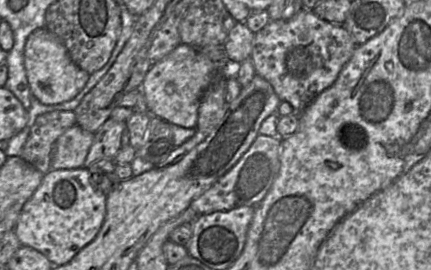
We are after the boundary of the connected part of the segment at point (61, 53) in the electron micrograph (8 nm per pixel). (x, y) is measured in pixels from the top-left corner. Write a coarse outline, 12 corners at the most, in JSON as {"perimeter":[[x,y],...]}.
{"perimeter":[[46,27],[29,35],[24,65],[45,105],[73,99],[90,76]]}

